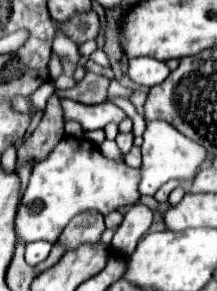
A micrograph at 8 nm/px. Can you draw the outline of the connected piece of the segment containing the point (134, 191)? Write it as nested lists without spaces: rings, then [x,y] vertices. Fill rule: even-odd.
[[[84,137],[62,139],[50,155],[32,169],[16,215],[16,233],[20,241],[48,241],[54,245],[74,215],[88,209],[108,215],[114,209],[134,205],[140,199],[138,171],[140,169],[132,169],[126,163],[106,159],[98,145]]]

